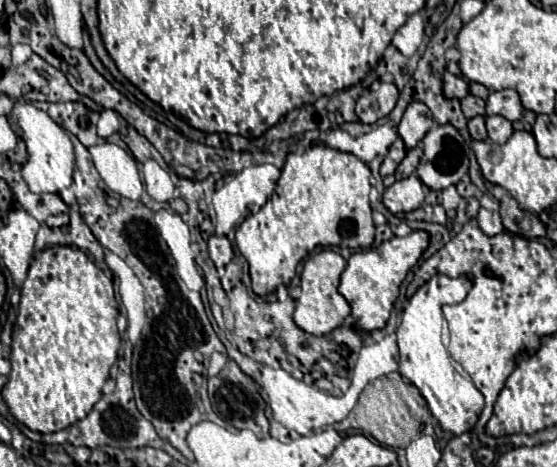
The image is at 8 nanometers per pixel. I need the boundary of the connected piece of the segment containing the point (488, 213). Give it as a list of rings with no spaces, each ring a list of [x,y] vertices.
[[[480,208],[478,224],[480,224],[482,232],[484,232],[484,234],[488,234],[488,236],[496,236],[496,234],[504,232],[504,226],[502,226],[502,220],[500,220],[500,214],[498,214],[498,212],[494,212],[494,210]]]

